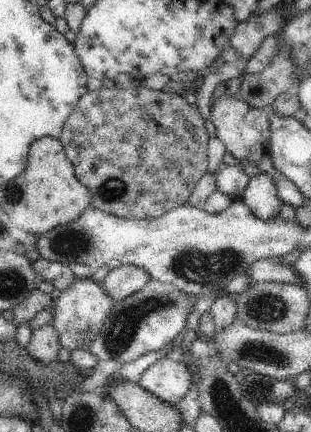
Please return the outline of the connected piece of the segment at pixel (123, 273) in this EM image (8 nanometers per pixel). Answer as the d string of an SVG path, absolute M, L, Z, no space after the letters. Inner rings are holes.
M125 264L109 271L103 285L116 303L143 289L151 279L152 275L146 269Z

